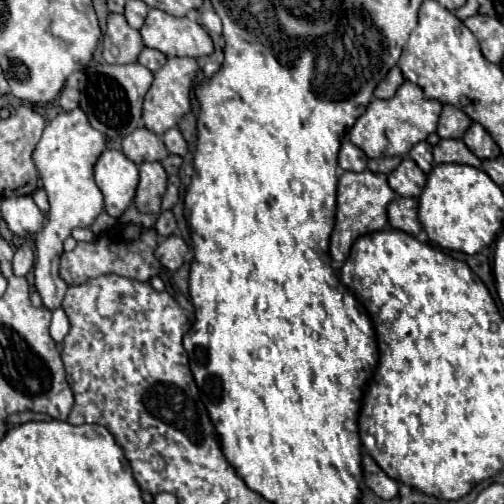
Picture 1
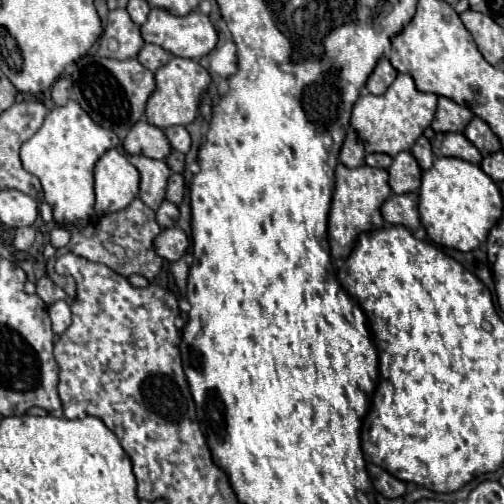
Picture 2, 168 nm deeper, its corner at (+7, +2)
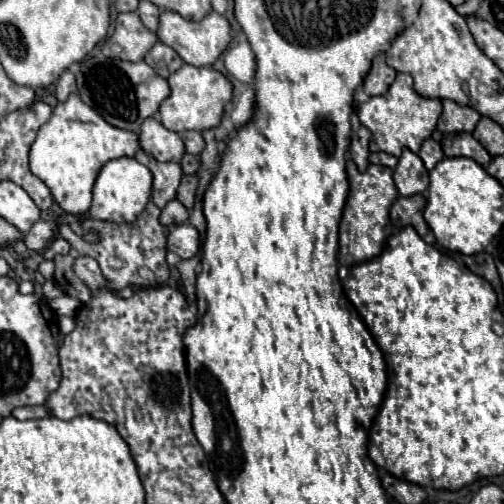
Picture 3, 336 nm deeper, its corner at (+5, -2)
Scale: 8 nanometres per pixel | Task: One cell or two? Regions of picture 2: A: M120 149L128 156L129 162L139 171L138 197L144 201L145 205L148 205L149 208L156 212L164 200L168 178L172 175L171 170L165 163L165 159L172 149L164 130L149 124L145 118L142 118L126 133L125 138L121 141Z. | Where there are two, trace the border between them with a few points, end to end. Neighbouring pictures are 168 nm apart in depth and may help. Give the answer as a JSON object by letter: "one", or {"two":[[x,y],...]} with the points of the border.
{"A":{"two":[[128,156],[130,154],[144,154],[151,158],[164,160]]}}

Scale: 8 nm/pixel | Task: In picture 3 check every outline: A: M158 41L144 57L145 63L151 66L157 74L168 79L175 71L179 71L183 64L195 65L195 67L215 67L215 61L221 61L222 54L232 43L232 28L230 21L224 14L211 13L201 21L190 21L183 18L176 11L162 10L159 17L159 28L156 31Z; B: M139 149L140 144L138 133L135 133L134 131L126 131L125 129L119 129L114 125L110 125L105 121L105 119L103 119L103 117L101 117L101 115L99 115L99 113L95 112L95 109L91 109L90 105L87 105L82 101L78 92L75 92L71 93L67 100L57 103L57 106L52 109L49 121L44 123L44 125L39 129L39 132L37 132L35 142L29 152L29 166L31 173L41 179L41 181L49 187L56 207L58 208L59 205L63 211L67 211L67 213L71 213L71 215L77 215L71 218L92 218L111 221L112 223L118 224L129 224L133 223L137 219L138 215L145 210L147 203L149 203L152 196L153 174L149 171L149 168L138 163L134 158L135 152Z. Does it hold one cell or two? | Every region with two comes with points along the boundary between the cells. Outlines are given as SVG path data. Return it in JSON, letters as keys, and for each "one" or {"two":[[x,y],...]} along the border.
{"A":{"two":[[158,40],[170,46],[185,63]]},"B":{"two":[[133,158],[128,156],[112,158],[98,171],[91,189],[90,206],[81,217]]}}

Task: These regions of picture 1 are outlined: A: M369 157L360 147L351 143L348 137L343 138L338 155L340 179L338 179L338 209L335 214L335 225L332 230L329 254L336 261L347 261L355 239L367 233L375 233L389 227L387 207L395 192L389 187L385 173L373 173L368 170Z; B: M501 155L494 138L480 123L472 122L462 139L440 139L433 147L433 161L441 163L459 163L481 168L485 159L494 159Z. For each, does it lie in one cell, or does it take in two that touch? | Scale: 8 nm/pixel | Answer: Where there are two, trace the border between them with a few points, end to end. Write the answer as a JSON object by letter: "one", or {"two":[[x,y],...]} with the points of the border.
{"A":{"two":[[367,168],[360,171],[340,171]]},"B":{"two":[[462,139],[471,150],[482,160]]}}

